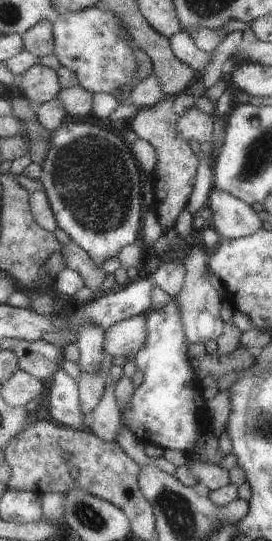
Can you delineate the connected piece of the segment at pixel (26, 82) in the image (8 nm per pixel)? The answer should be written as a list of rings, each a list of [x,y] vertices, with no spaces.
[[[39,64],[20,77],[18,86],[36,105],[53,101],[64,89],[58,71]]]

